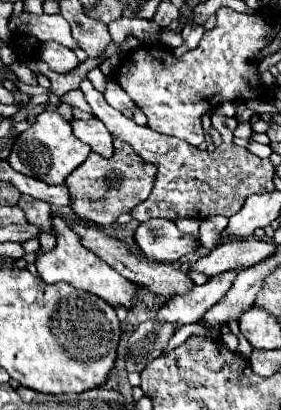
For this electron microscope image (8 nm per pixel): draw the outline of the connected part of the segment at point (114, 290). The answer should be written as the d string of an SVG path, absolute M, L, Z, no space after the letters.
M51 218L53 228L57 230L57 246L53 252L37 252L37 270L41 274L41 278L47 284L57 284L57 282L67 282L73 288L91 292L99 298L103 298L107 304L111 304L113 308L123 306L123 308L133 308L133 298L137 296L139 286L129 282L127 278L123 278L121 274L117 274L107 262L103 262L99 256L95 256L89 248L85 248L81 244L81 240L73 234L73 230L69 230L69 226L65 226L65 222L57 222L57 218Z

